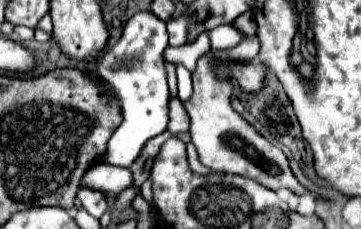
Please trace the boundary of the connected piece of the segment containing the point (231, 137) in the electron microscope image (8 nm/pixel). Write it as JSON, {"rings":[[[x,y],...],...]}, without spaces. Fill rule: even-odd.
{"rings":[[[247,37],[245,41],[241,41],[237,47],[229,49],[229,51],[211,49],[197,61],[197,69],[193,71],[193,95],[189,101],[183,103],[191,117],[191,129],[189,129],[191,141],[197,147],[201,163],[205,167],[211,167],[213,171],[245,175],[273,191],[285,187],[285,189],[293,191],[295,195],[307,193],[307,195],[313,195],[313,199],[319,199],[317,193],[307,191],[297,181],[297,177],[293,175],[293,171],[289,167],[285,153],[279,147],[275,147],[271,141],[267,141],[261,133],[257,133],[255,127],[231,107],[233,83],[229,79],[219,79],[215,75],[217,63],[223,63],[225,59],[229,59],[231,63],[249,63],[249,59],[253,59],[257,55],[257,51],[259,51],[257,37]]]}

